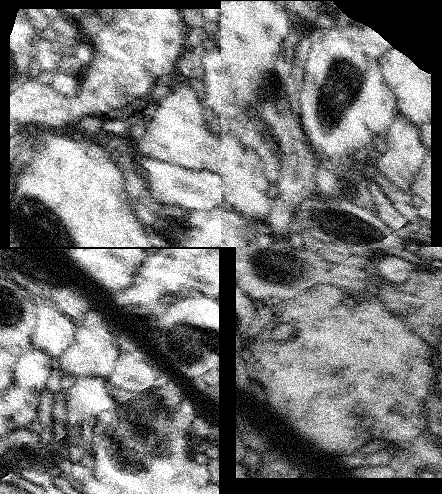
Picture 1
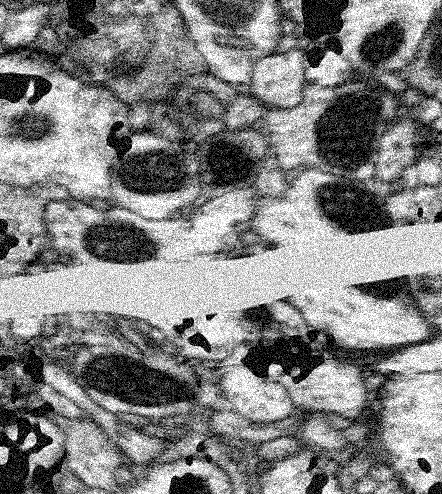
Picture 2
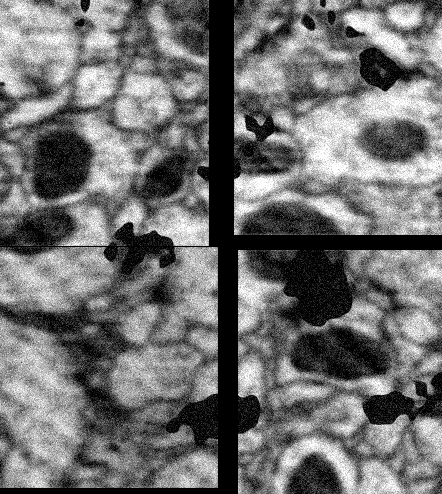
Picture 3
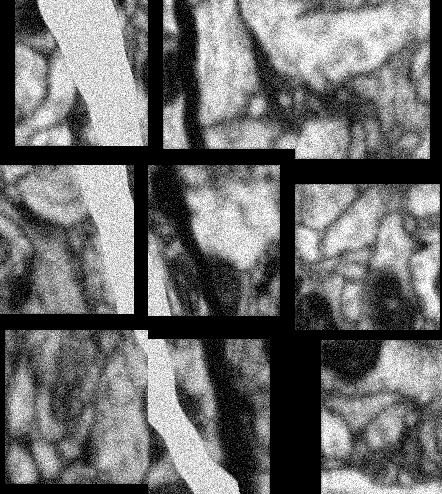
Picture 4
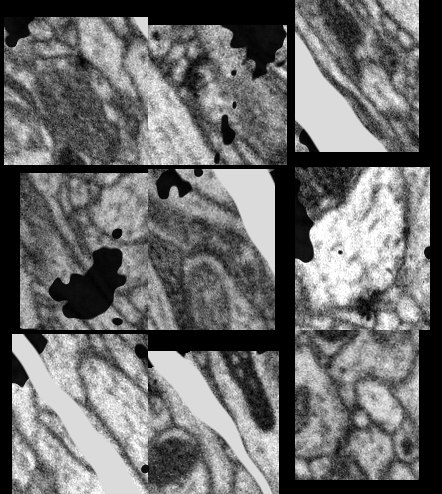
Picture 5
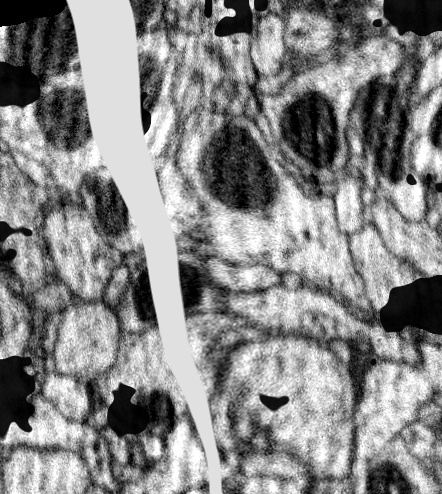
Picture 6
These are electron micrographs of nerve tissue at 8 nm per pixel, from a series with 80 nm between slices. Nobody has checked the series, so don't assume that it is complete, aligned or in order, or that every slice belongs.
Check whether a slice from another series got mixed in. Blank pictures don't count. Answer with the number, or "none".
5

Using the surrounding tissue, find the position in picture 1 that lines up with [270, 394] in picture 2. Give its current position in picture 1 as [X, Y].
[226, 156]

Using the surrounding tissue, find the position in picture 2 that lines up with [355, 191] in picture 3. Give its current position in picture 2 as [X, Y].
[61, 188]

